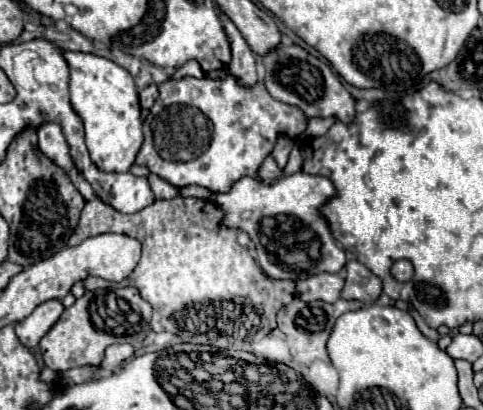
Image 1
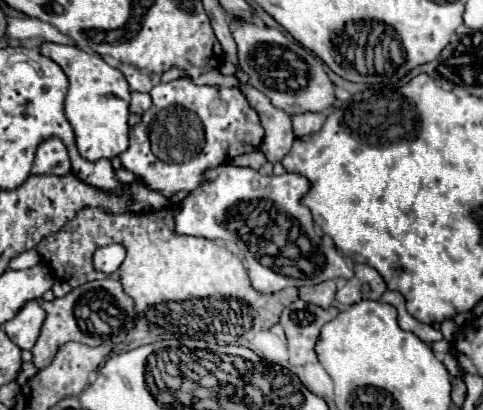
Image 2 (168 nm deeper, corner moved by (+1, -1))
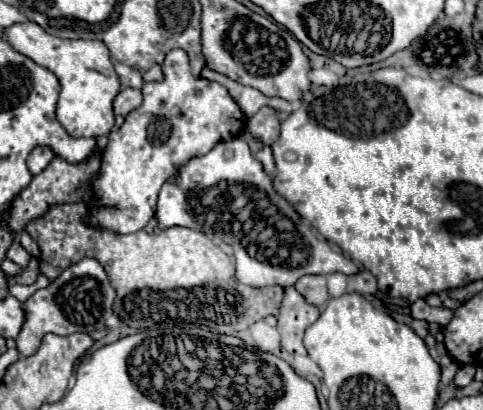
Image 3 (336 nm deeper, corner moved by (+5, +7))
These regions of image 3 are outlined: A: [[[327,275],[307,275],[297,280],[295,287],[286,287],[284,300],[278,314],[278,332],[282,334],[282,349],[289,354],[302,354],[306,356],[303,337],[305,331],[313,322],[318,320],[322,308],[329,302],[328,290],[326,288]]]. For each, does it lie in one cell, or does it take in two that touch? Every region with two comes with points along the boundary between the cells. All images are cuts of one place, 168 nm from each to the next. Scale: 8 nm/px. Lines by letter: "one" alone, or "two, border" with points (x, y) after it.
A: two, border (295, 286), (295, 289), (309, 303), (321, 308)

